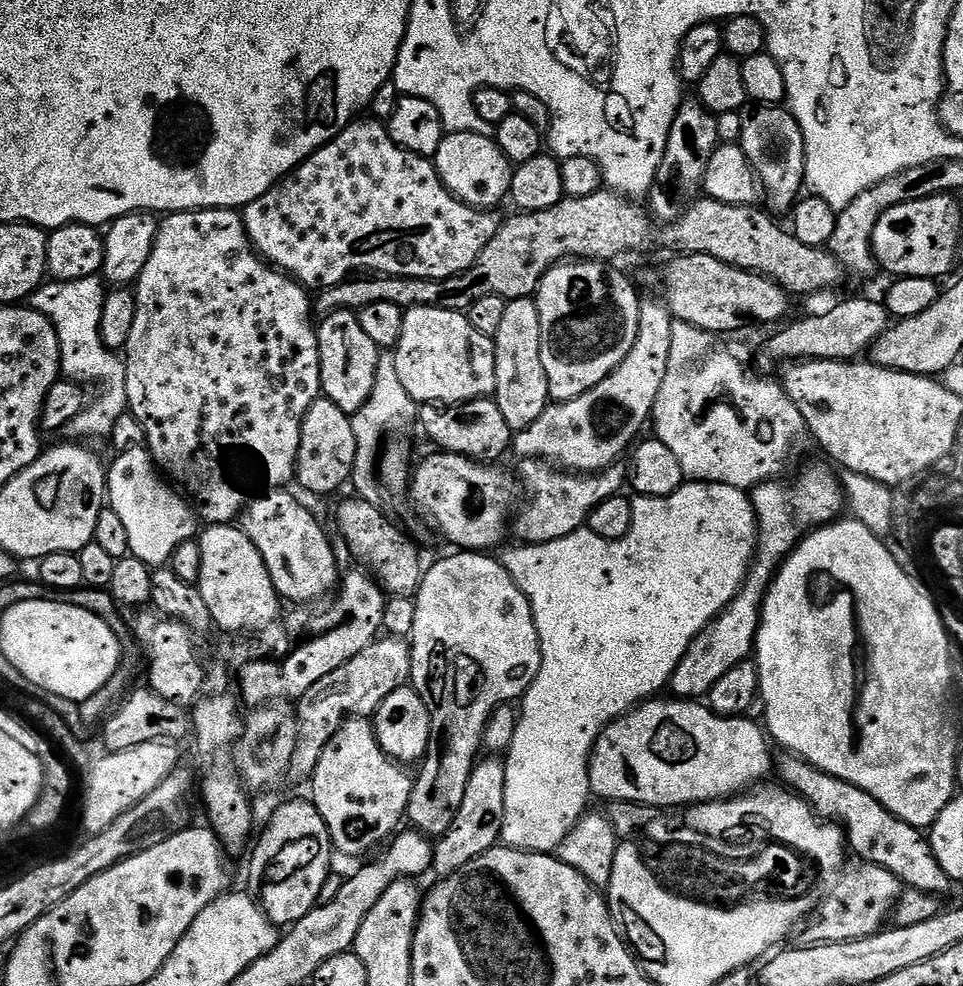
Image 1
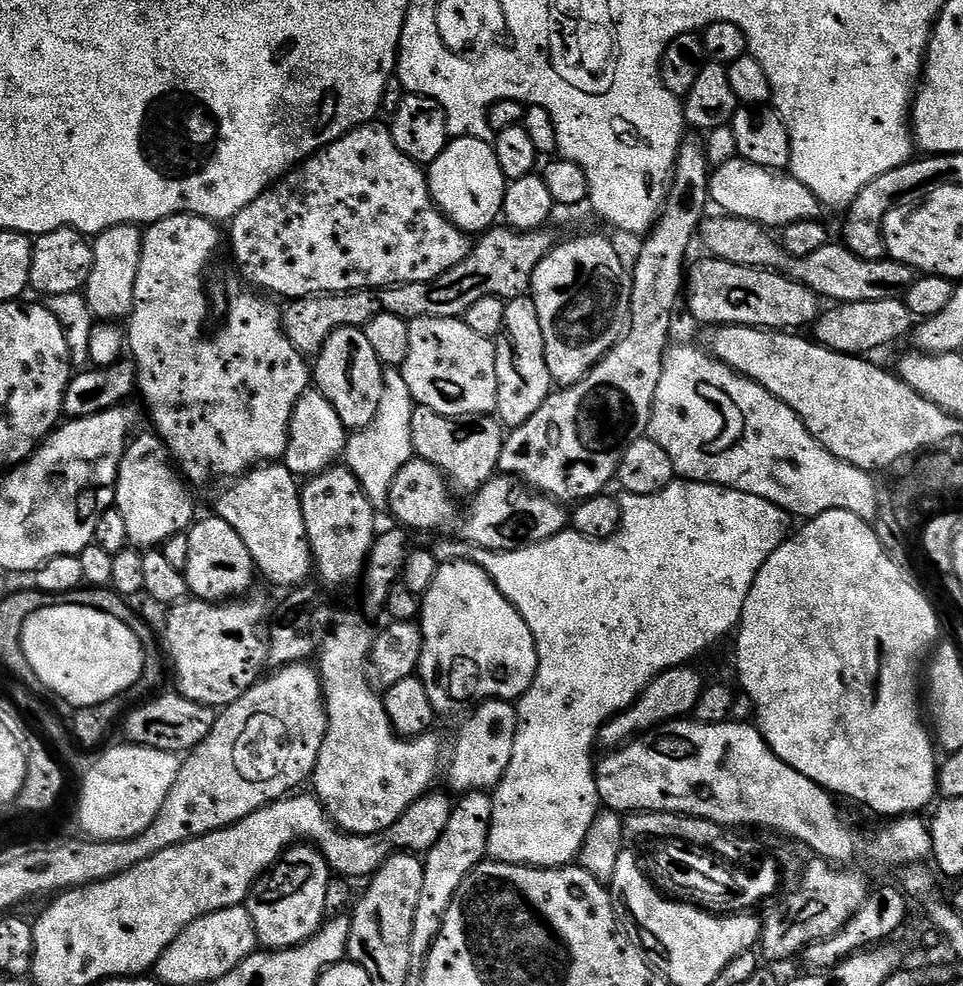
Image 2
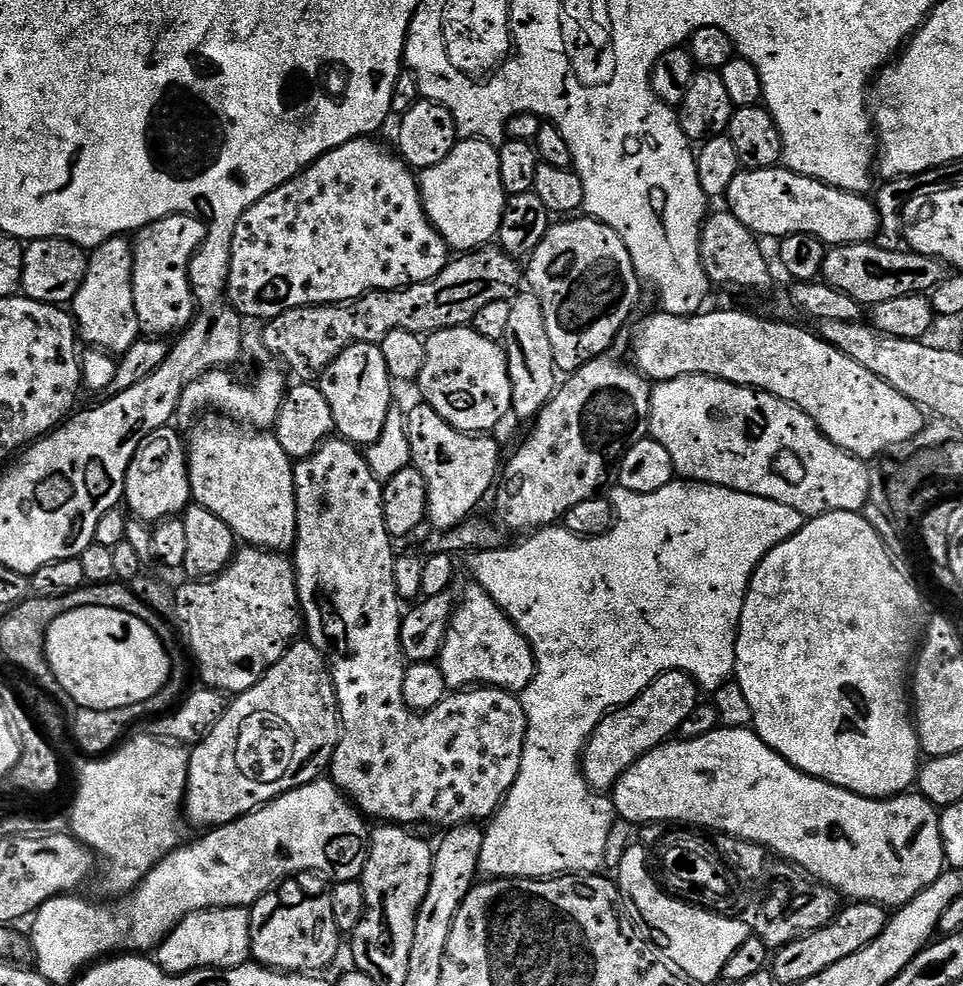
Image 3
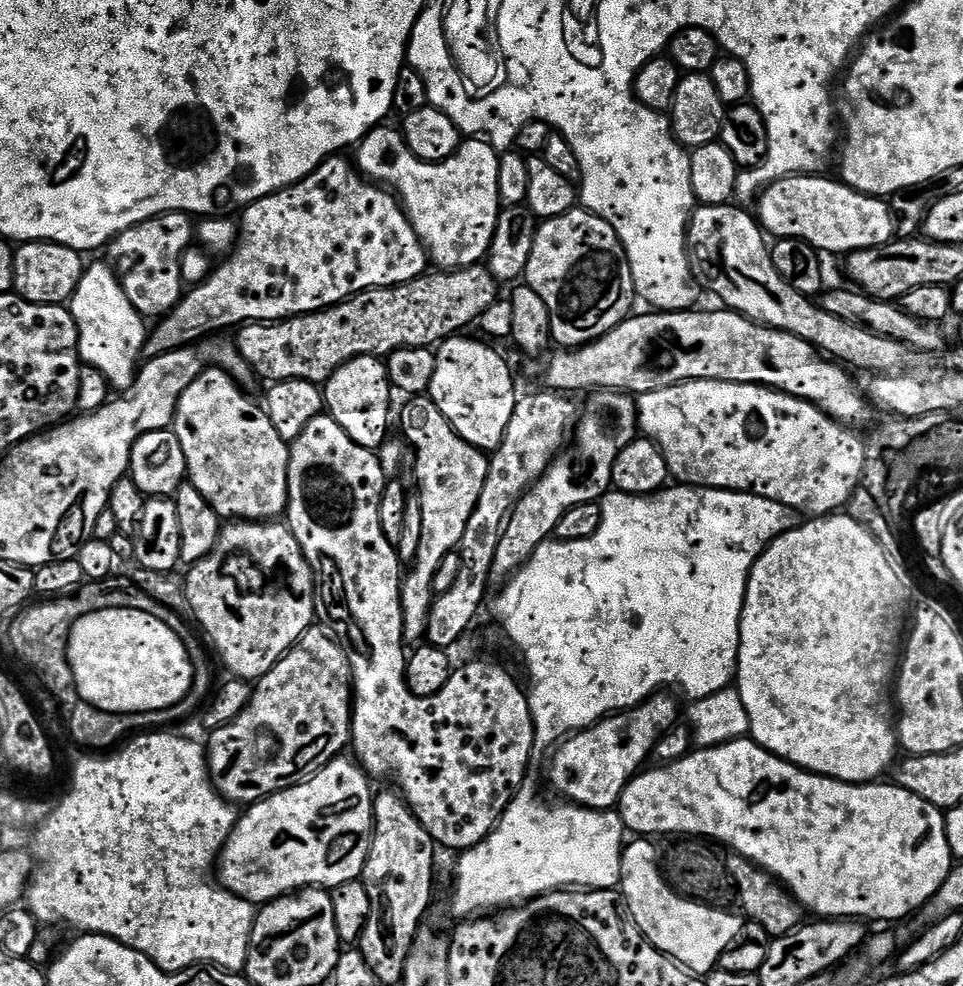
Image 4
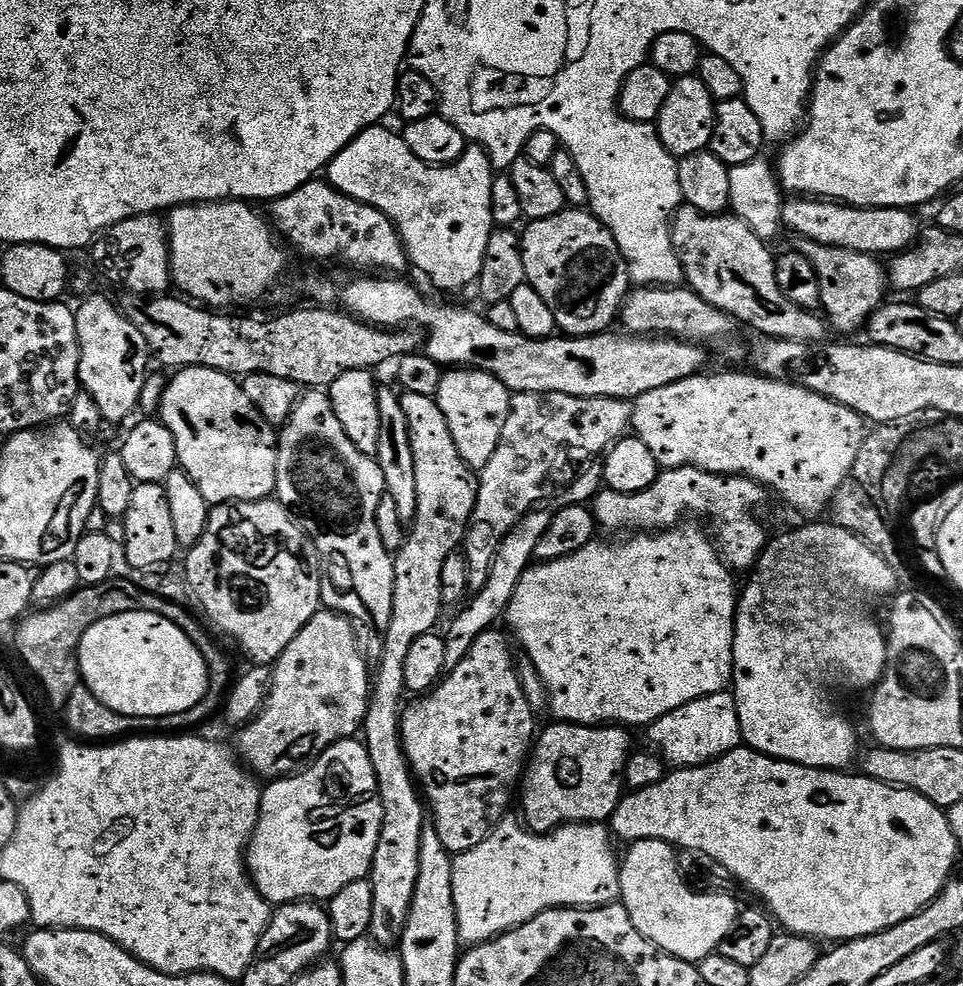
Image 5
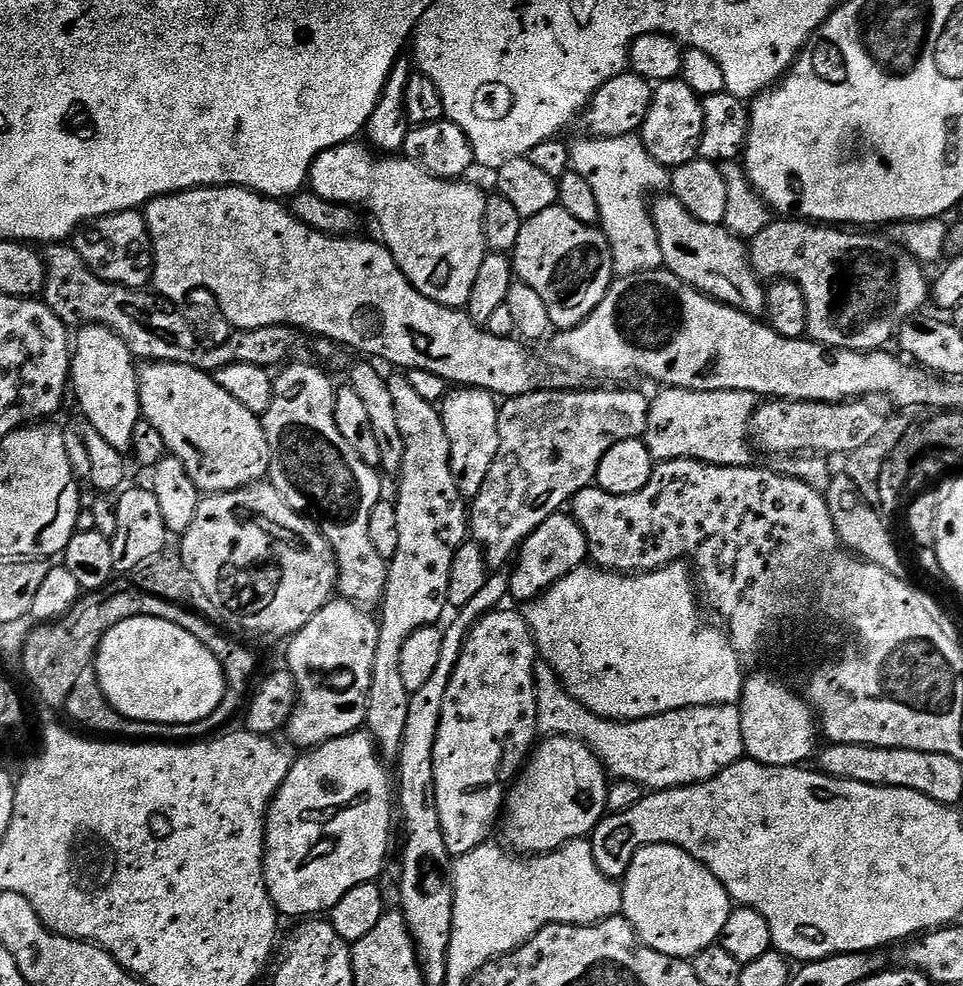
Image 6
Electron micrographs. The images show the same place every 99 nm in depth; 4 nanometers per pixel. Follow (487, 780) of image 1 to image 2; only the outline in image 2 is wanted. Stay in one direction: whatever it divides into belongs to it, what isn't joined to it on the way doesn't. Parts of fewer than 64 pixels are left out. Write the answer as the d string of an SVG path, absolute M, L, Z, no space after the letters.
M487 791L465 792L455 801L452 813L450 814L450 826L446 826L442 838L438 838L436 845L423 857L424 877L422 878L422 894L418 897L418 910L414 910L414 934L410 934L410 954L413 965L420 966L428 957L446 918L446 912L450 910L450 904L458 894L462 882L470 875L479 864L484 863L488 856L488 835L492 829L492 815L494 806L492 796Z

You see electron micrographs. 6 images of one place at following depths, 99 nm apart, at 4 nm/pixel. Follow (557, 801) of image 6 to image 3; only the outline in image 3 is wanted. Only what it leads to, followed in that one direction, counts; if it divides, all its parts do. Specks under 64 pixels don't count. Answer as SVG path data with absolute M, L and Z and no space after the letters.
M663 672L638 698L634 698L622 708L614 708L606 713L598 722L598 726L590 734L588 745L584 747L582 771L588 787L601 793L611 793L618 778L638 758L642 758L650 750L665 743L679 733L682 722L690 718L690 714L701 703L702 692L695 680L685 672Z

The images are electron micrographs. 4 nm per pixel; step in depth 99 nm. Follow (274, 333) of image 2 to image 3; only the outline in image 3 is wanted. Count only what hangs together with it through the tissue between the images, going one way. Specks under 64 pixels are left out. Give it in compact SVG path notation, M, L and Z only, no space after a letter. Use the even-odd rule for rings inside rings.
M171 214L148 224L134 236L132 285L141 333L152 338L168 338L189 327L194 315L188 264L204 241L206 224L198 216ZM279 367L276 368L262 369L256 376L256 385L253 388L247 388L242 381L235 380L231 376L233 374L231 371L208 372L205 376L190 382L190 386L186 386L180 404L176 408L176 416L192 422L201 414L211 410L213 413L227 416L229 420L234 420L238 424L251 426L257 430L271 429L282 410L284 394L290 387L289 381L284 381L285 373Z

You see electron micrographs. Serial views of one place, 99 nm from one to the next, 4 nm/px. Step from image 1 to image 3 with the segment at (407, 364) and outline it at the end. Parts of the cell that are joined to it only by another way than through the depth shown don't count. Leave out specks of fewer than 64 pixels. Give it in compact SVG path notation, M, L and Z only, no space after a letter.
M471 326L447 328L431 333L424 340L426 360L418 387L428 404L450 426L473 434L492 434L512 412L512 383L503 347L482 338Z

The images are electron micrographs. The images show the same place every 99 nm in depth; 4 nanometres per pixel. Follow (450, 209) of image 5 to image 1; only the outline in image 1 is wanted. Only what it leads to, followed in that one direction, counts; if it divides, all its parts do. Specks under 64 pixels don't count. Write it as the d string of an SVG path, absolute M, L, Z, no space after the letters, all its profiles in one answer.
M454 132L445 135L434 157L436 173L464 204L472 208L495 209L509 199L514 165L502 154L491 135L478 132Z

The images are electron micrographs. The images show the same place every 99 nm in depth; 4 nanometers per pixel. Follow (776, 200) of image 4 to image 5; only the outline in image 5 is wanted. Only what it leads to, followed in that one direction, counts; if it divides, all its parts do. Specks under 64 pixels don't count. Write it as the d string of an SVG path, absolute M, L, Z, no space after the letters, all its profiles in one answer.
M792 198L784 206L783 227L815 244L829 244L864 252L868 256L888 258L916 243L922 232L922 224L916 221L916 215L907 208L855 208L853 204L823 198Z

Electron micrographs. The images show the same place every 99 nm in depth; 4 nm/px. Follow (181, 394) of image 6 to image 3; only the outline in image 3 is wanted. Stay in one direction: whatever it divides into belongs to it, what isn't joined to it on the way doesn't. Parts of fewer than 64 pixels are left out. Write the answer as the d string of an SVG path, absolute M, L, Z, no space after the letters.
M219 414L201 415L191 428L192 437L187 437L186 447L193 501L199 507L210 510L210 514L222 518L222 522L226 522L226 526L230 526L230 530L236 535L237 541L245 545L281 554L295 549L298 526L294 486L296 469L286 450L278 446L275 435L268 430L238 424Z

